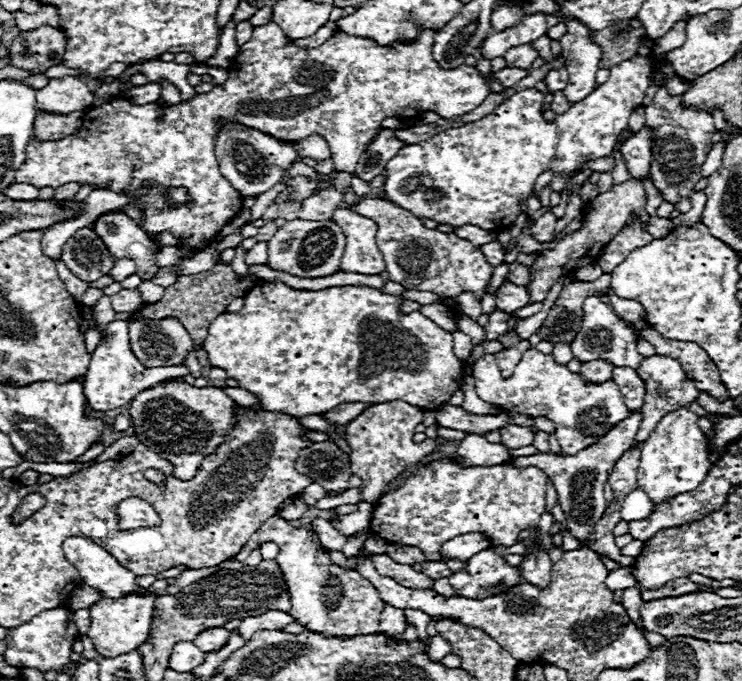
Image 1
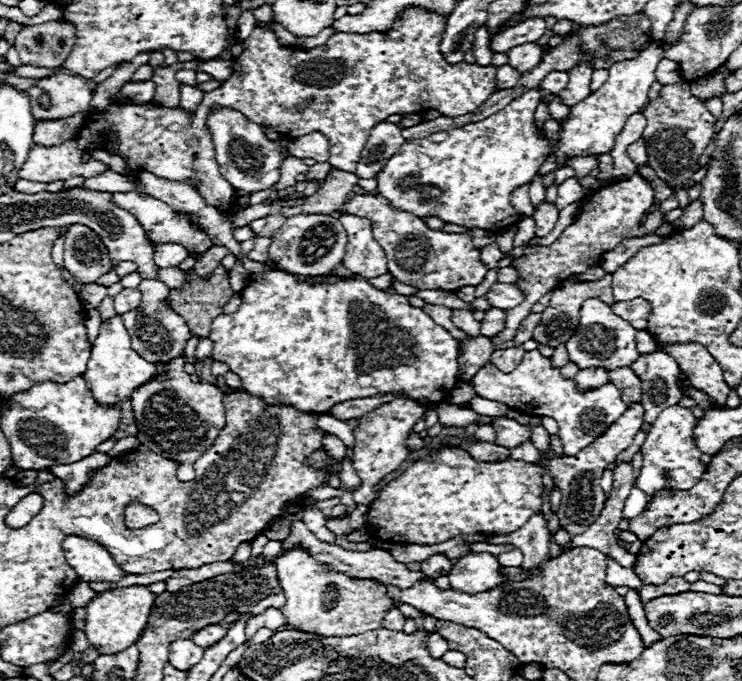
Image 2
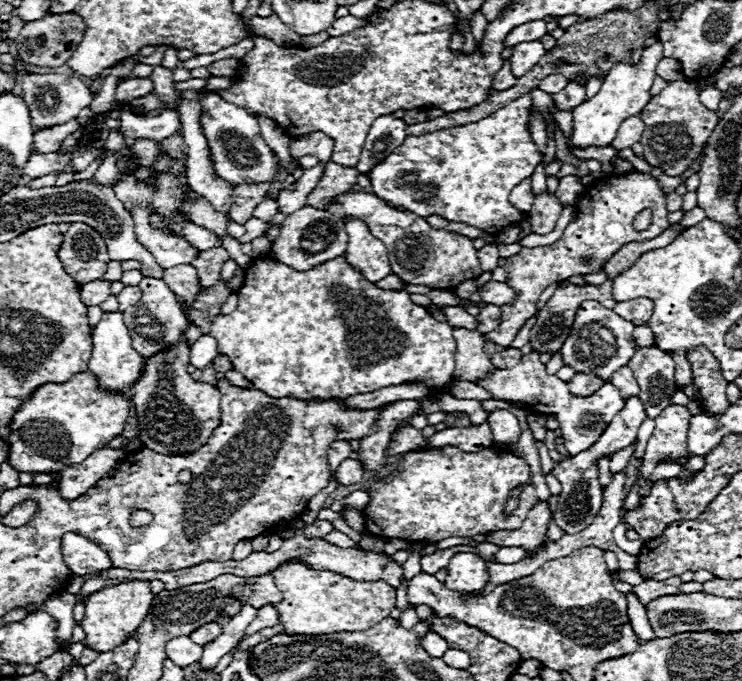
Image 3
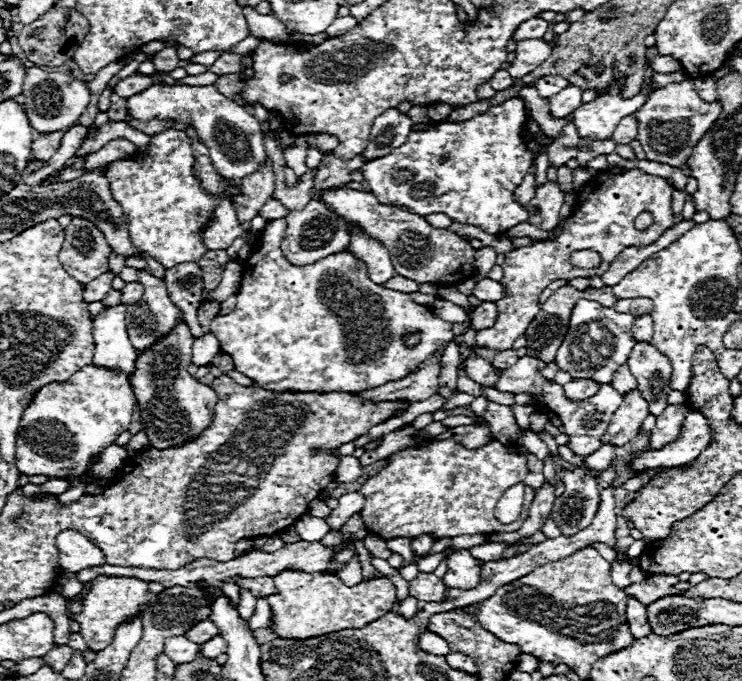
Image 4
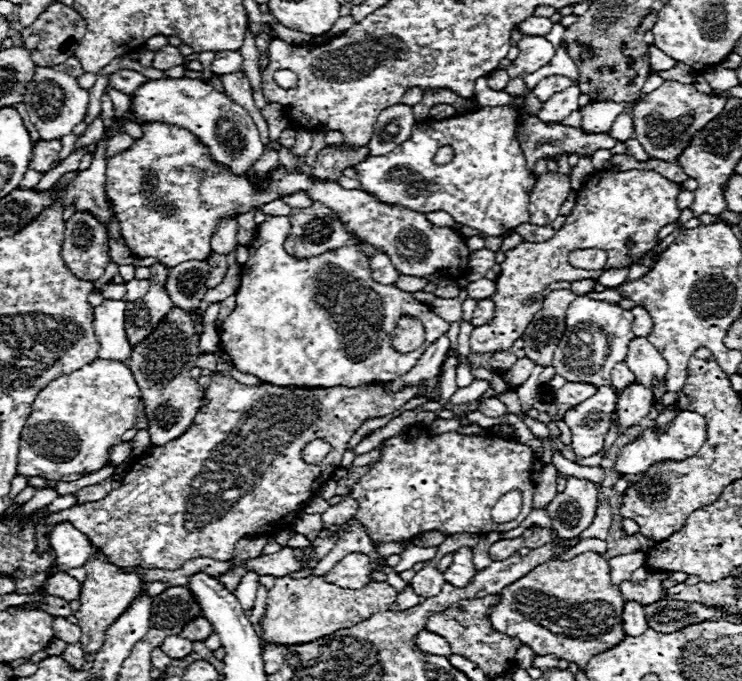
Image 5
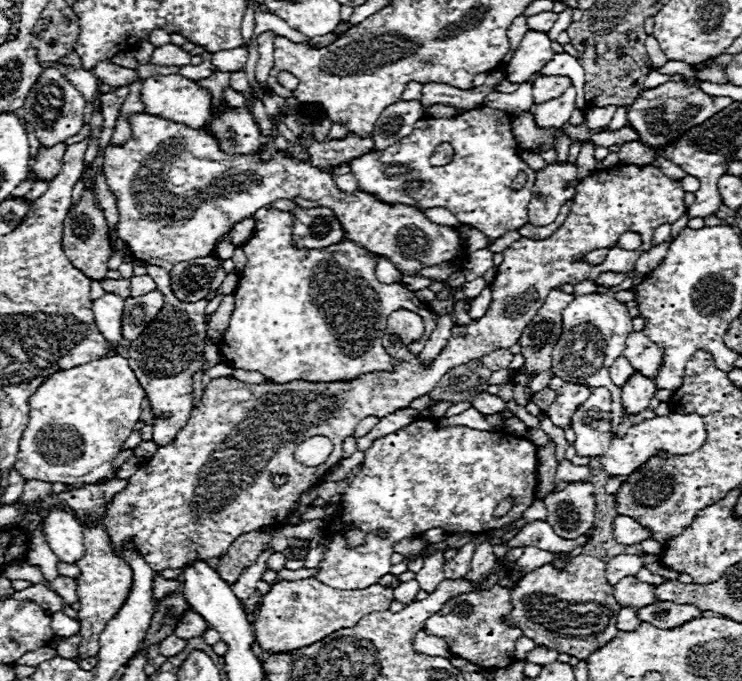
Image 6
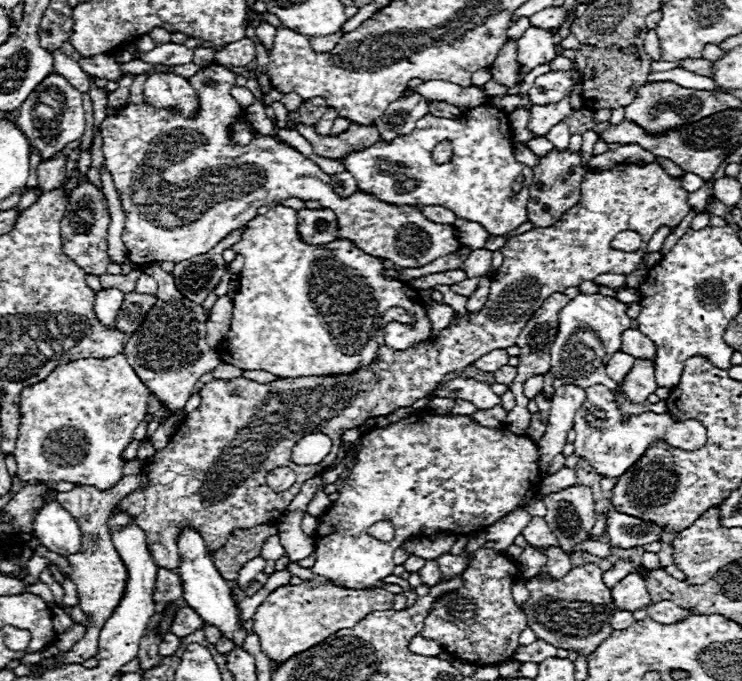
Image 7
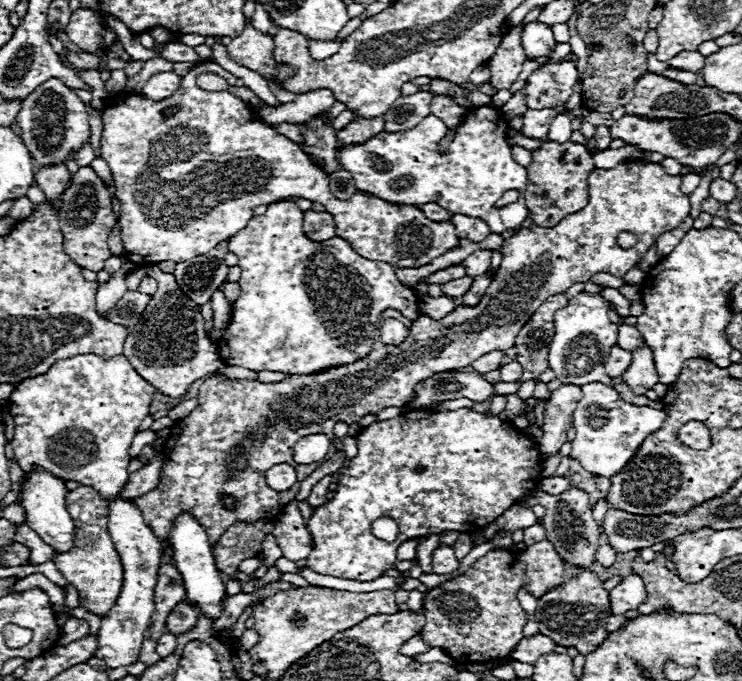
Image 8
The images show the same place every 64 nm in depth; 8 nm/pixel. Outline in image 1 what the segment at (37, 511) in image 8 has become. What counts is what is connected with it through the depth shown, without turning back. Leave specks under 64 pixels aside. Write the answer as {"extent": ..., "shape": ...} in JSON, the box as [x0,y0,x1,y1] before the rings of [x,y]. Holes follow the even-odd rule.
{"extent":[62,536,152,598],"shape":[[[70,536],[64,540],[62,544],[62,550],[64,550],[64,556],[68,558],[68,562],[72,562],[72,566],[76,566],[76,570],[80,572],[80,576],[84,578],[84,584],[96,588],[102,596],[108,596],[108,598],[120,598],[124,594],[130,594],[130,592],[140,592],[140,594],[152,594],[140,586],[134,584],[134,578],[136,574],[132,574],[130,570],[126,570],[124,566],[120,566],[102,546],[98,546],[96,542],[92,542],[90,538],[84,538],[84,536]]]}

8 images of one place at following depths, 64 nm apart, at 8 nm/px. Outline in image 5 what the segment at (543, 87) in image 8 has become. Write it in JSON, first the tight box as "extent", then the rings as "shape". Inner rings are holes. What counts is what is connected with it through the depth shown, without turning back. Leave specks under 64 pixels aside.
{"extent":[534,76,572,102],"shape":[[[548,76],[548,78],[542,78],[536,88],[534,88],[534,94],[538,96],[540,102],[546,102],[548,98],[552,98],[552,94],[558,94],[560,90],[572,86],[572,80],[566,78],[566,76]]]}

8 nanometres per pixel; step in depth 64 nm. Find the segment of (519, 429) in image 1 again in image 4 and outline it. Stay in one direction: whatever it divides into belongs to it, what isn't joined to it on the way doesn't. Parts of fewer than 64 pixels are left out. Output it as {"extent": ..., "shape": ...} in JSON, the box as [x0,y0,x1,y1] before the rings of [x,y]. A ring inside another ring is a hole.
{"extent":[484,402,518,444],"shape":[[[488,402],[484,418],[490,424],[490,432],[496,440],[504,444],[514,444],[518,440],[518,426],[510,406],[502,406],[496,402]]]}

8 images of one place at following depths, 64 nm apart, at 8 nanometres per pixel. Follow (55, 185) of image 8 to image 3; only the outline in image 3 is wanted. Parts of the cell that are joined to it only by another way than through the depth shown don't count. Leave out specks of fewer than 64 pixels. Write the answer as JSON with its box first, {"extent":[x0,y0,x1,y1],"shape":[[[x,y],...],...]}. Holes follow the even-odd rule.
{"extent":[34,120,80,154],"shape":[[[70,120],[62,126],[52,126],[52,128],[42,128],[34,134],[34,150],[40,154],[48,154],[48,152],[56,152],[64,138],[72,132],[76,132],[76,128],[80,128],[78,120]]]}

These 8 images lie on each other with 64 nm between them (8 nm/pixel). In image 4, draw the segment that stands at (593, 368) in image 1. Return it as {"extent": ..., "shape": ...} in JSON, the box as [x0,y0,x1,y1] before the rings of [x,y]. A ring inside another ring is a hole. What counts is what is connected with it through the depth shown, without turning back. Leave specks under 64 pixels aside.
{"extent":[564,380,600,400],"shape":[[[572,380],[564,386],[564,394],[570,400],[584,400],[584,398],[590,398],[592,394],[596,394],[598,388],[600,388],[600,384],[596,384],[592,380]]]}

